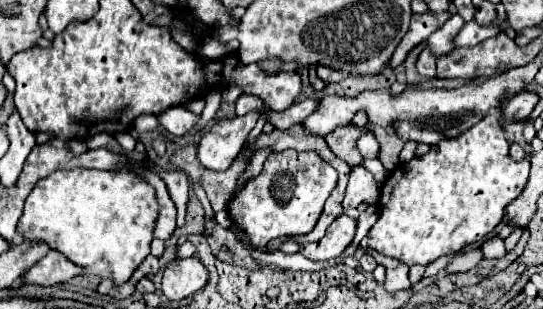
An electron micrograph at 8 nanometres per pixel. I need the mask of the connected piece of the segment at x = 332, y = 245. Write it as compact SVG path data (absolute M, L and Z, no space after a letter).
M340 214L326 230L324 238L318 242L308 242L300 246L300 254L304 254L310 260L330 260L340 256L348 244L354 240L356 234L356 220Z

